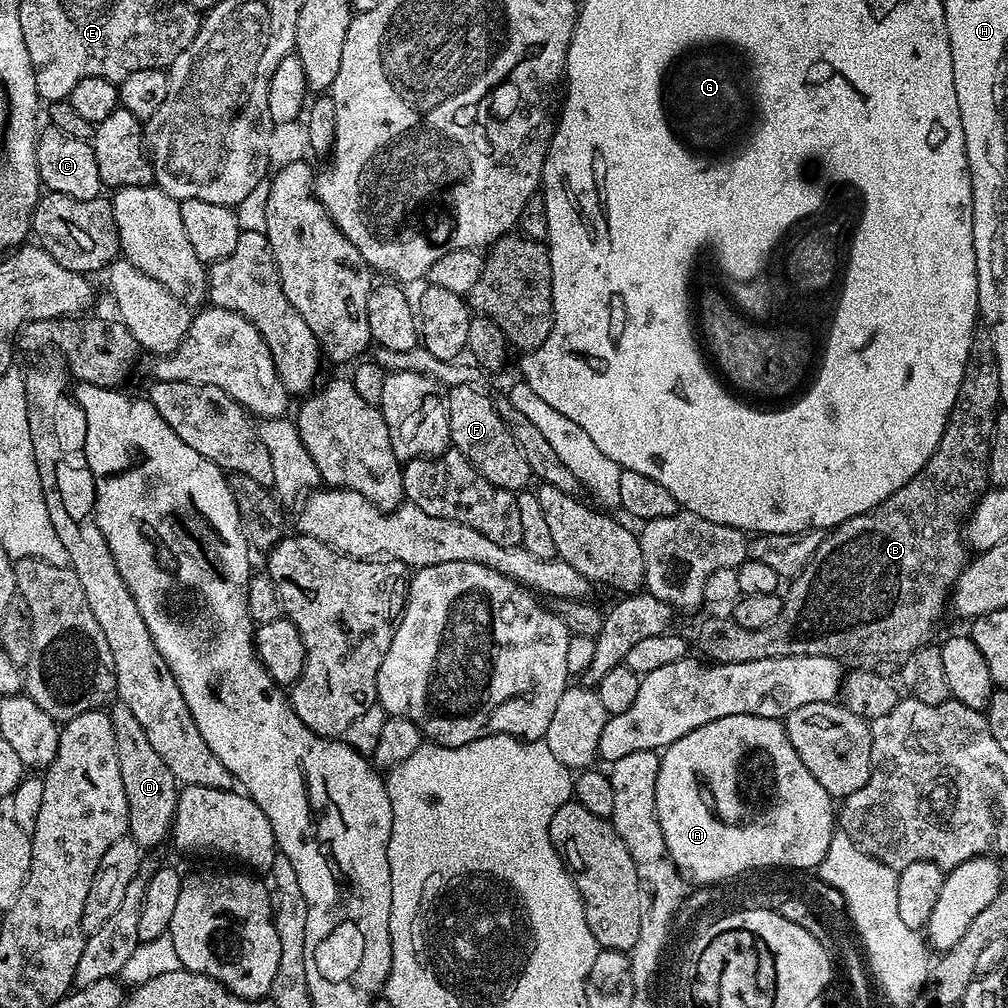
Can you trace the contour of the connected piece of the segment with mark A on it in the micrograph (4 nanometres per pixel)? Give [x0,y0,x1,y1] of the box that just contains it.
[656,714,834,886]

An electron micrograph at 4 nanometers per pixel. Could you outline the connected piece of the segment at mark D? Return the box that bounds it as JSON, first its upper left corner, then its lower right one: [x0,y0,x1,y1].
[110,703,178,850]

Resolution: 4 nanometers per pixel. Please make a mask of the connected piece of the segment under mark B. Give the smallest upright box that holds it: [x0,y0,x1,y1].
[696,330,1001,664]

